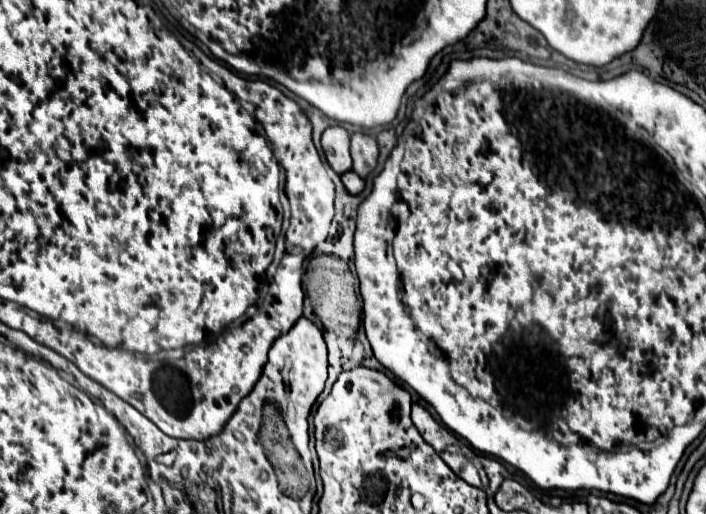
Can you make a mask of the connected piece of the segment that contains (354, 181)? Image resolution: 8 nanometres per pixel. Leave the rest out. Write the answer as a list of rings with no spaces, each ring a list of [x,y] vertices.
[[[346,172],[346,174],[342,174],[340,176],[342,178],[342,184],[344,184],[344,188],[348,190],[348,194],[360,194],[362,192],[362,188],[364,188],[364,180],[356,174],[356,172]]]

